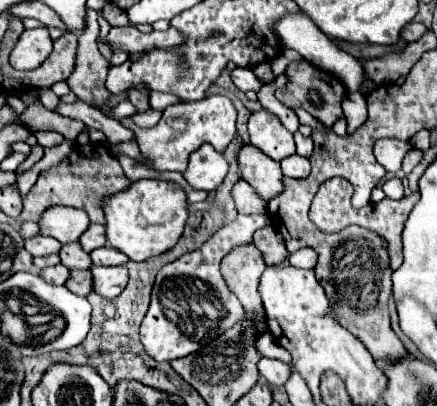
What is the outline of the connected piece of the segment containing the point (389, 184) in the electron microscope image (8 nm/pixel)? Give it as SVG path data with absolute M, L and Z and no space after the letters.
M389 179L383 183L383 191L389 199L401 199L403 197L403 183L401 179Z

